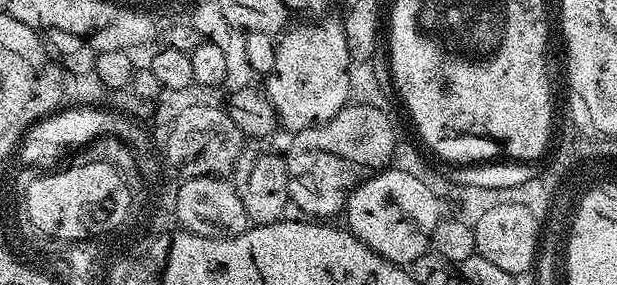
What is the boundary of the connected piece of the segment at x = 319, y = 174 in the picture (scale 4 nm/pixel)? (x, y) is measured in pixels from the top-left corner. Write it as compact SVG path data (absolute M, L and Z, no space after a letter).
M349 102L340 112L333 114L329 122L315 124L294 133L290 137L291 145L285 148L287 158L287 195L290 203L296 204L307 218L335 218L344 211L351 191L358 186L360 180L386 169L396 155L397 138L395 124L379 108L371 104L355 104Z

